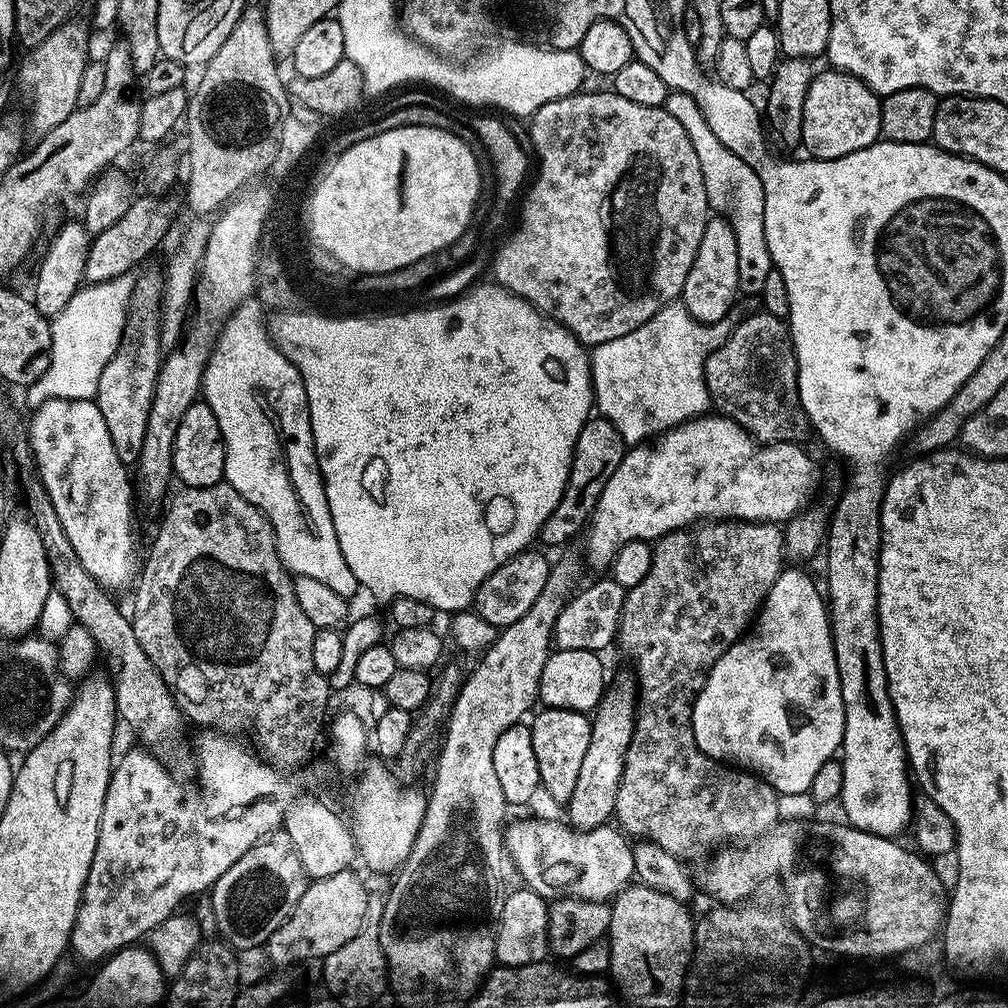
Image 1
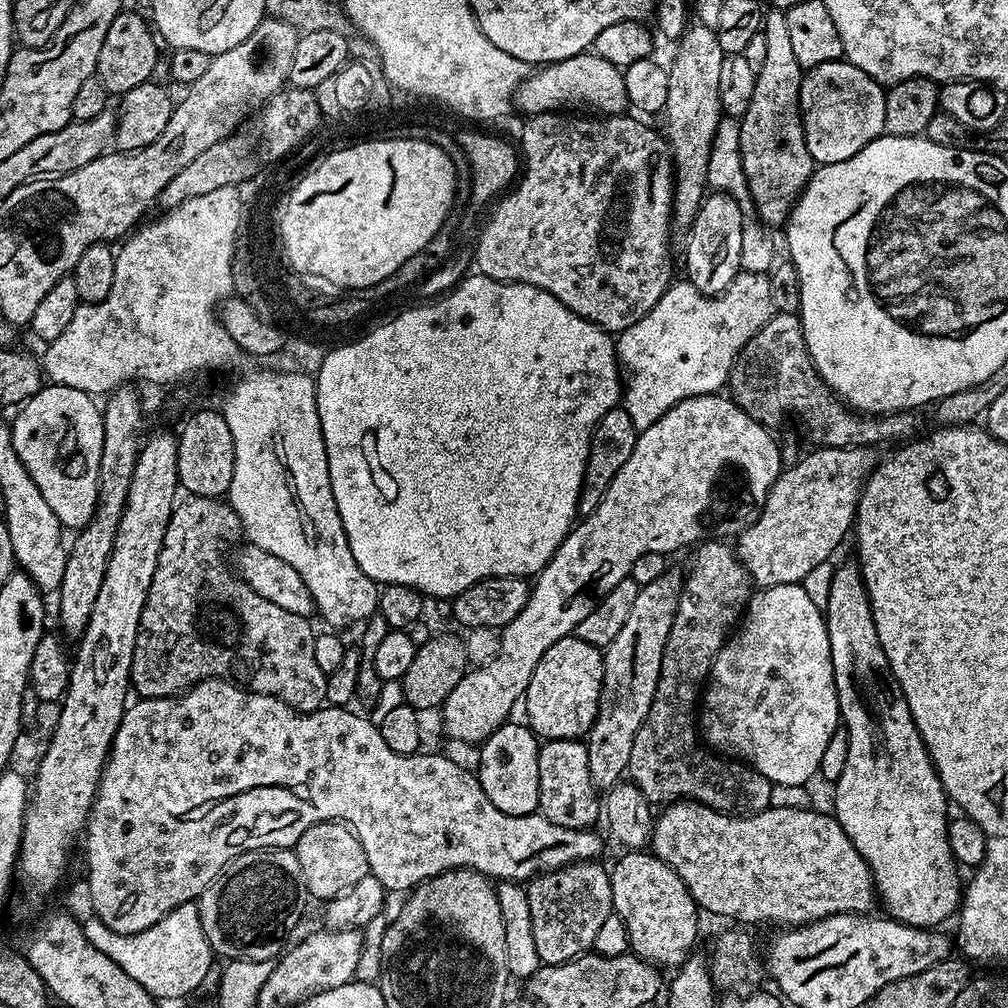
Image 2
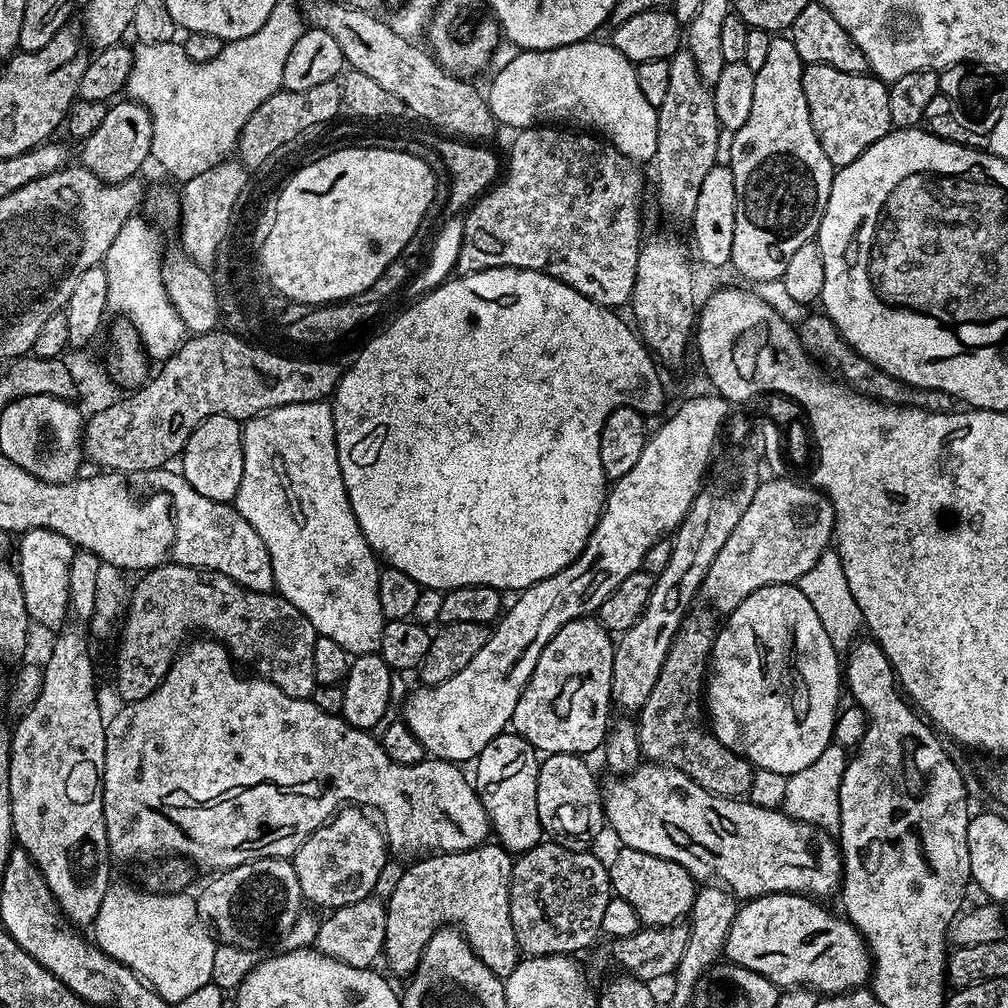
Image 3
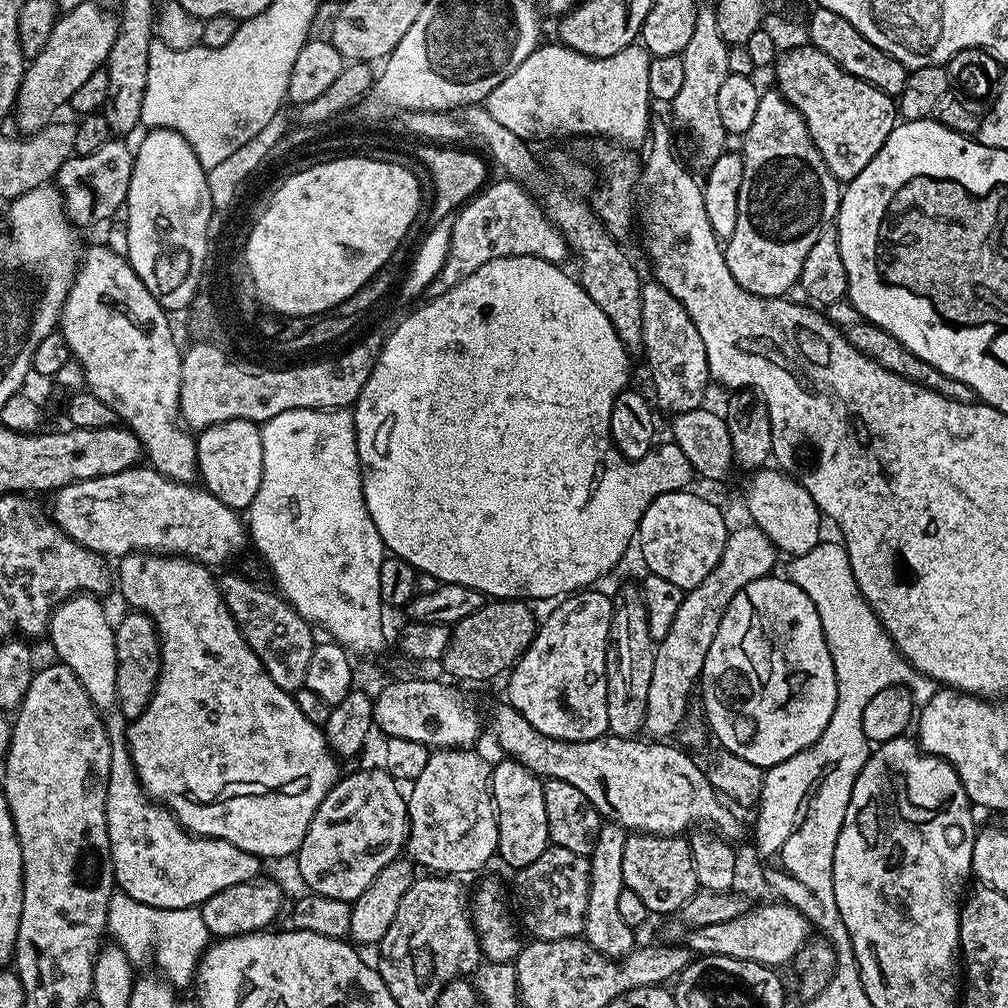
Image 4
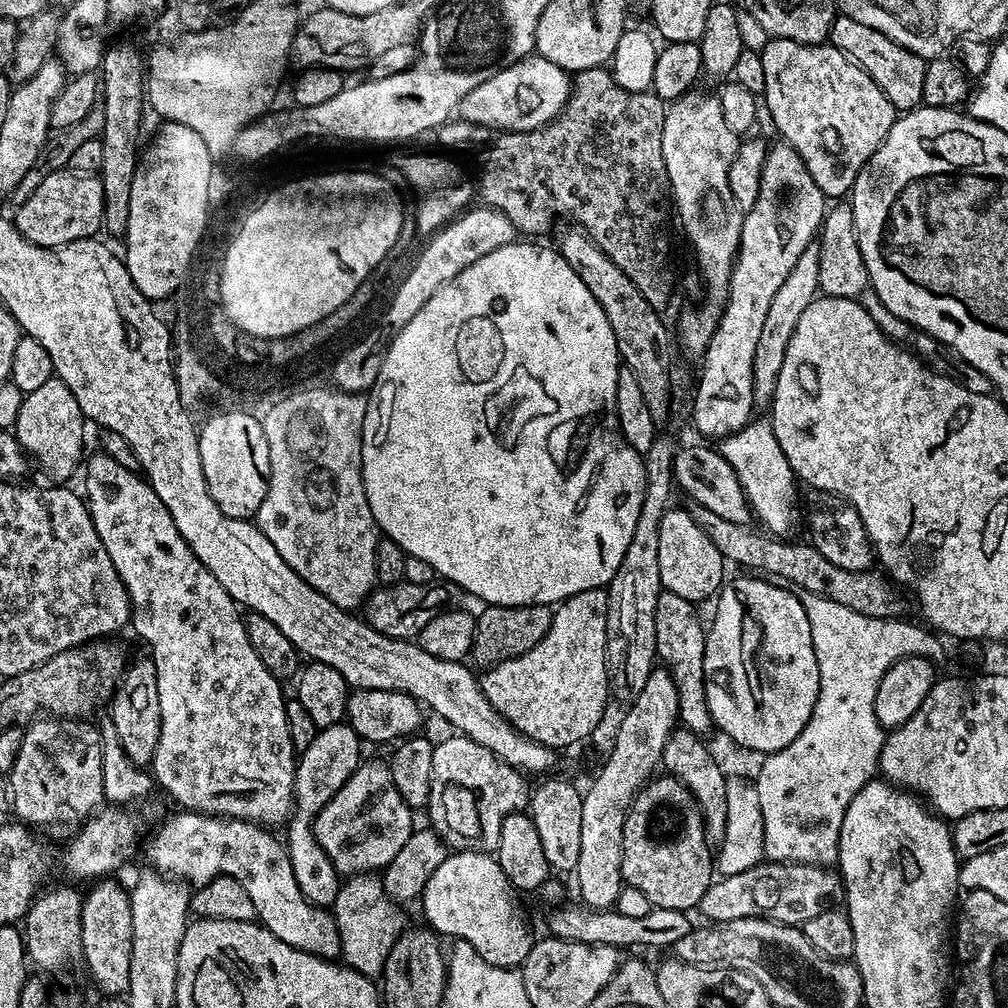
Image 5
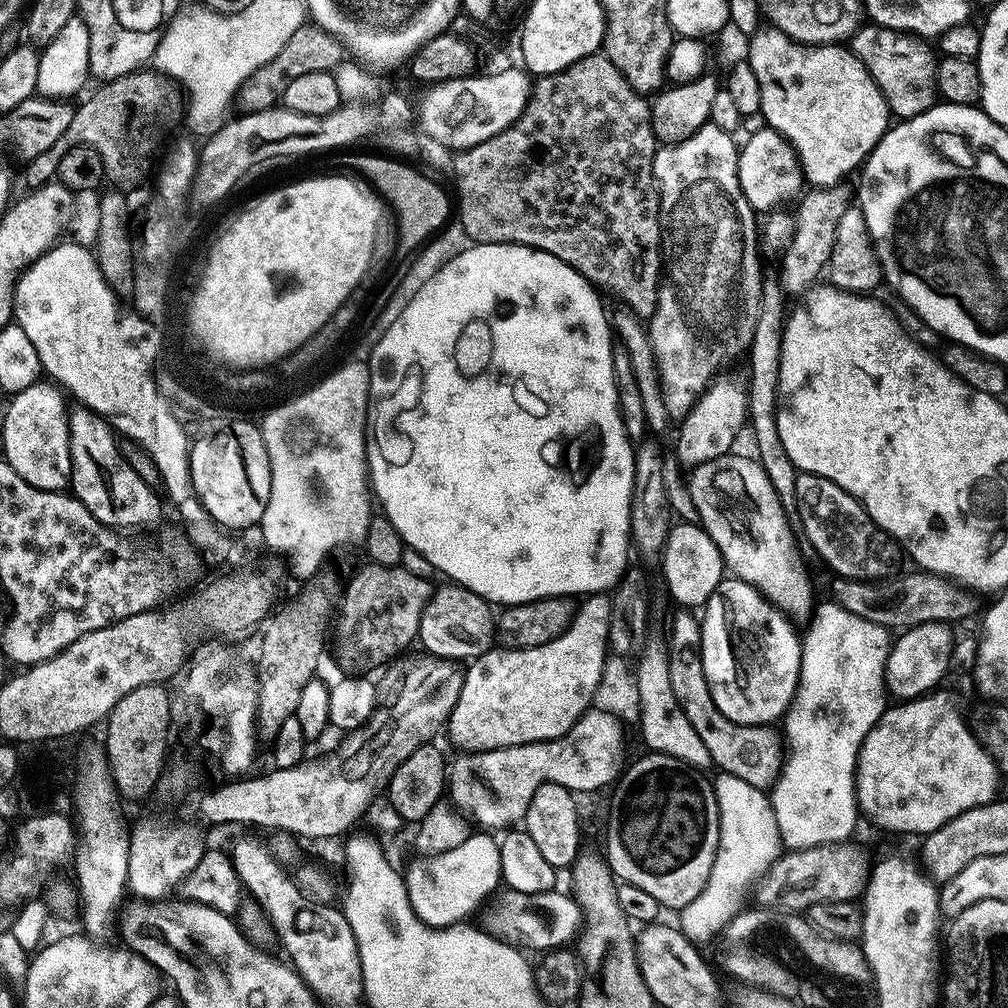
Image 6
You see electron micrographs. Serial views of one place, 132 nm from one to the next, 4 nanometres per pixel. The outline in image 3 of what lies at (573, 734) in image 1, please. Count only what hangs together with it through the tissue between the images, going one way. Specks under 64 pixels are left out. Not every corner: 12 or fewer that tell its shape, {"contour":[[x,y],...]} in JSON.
{"contour":[[583,755],[540,760],[541,829],[587,852],[605,831],[602,788]]}

